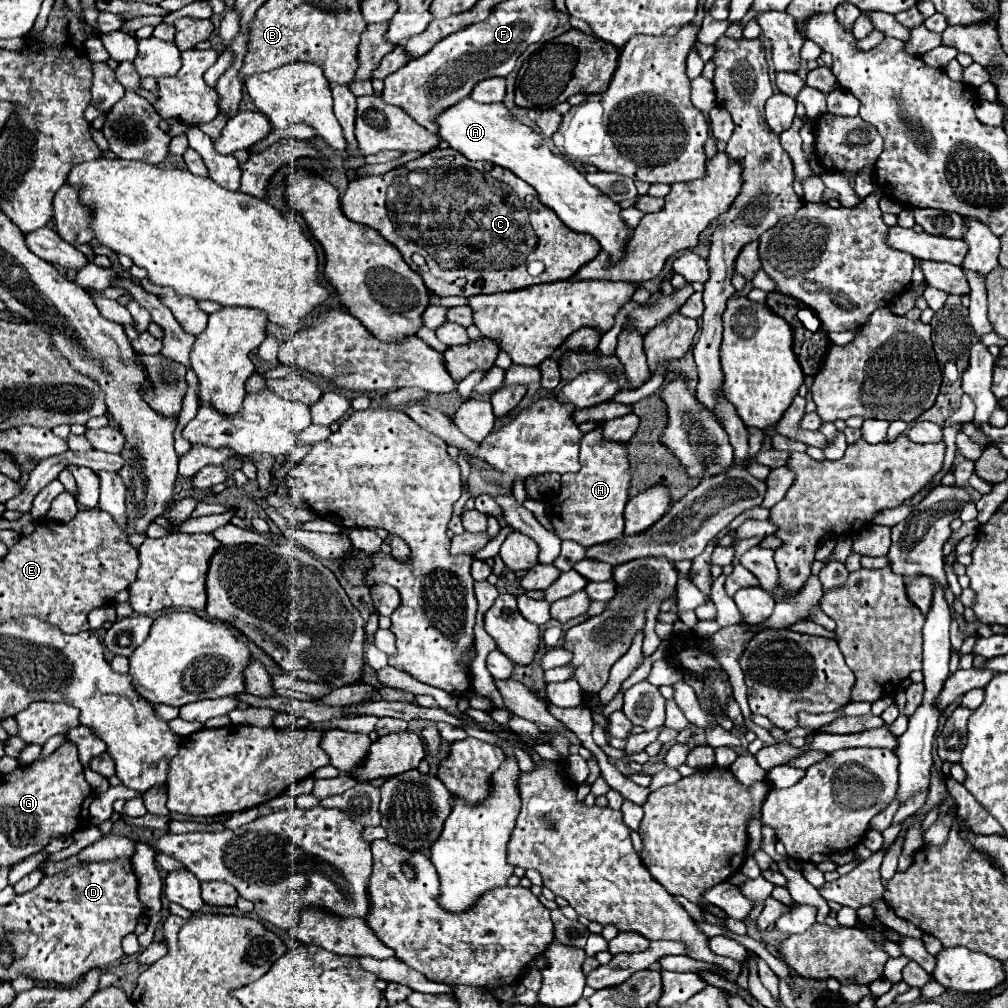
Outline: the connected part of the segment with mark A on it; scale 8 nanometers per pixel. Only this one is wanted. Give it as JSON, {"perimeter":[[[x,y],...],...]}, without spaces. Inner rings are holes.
{"perimeter":[[[467,96],[443,112],[437,118],[437,124],[441,128],[439,136],[465,158],[493,162],[511,170],[539,192],[539,200],[549,206],[565,222],[565,226],[575,232],[587,232],[595,236],[601,248],[611,254],[613,262],[623,256],[623,248],[631,236],[631,230],[625,228],[623,220],[619,218],[621,208],[603,192],[599,192],[599,188],[593,188],[569,162],[553,154],[545,144],[545,138],[531,126],[525,126],[521,120],[517,120],[503,104],[479,104]]]}

